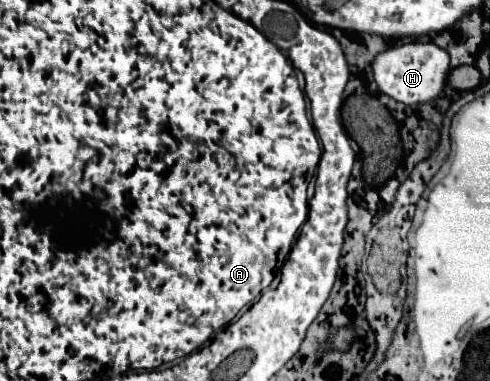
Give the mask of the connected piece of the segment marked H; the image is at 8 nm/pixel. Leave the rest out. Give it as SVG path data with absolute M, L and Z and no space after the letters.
M407 43L401 47L389 47L373 61L379 91L405 105L421 105L439 99L447 87L449 71L449 55L435 43Z

